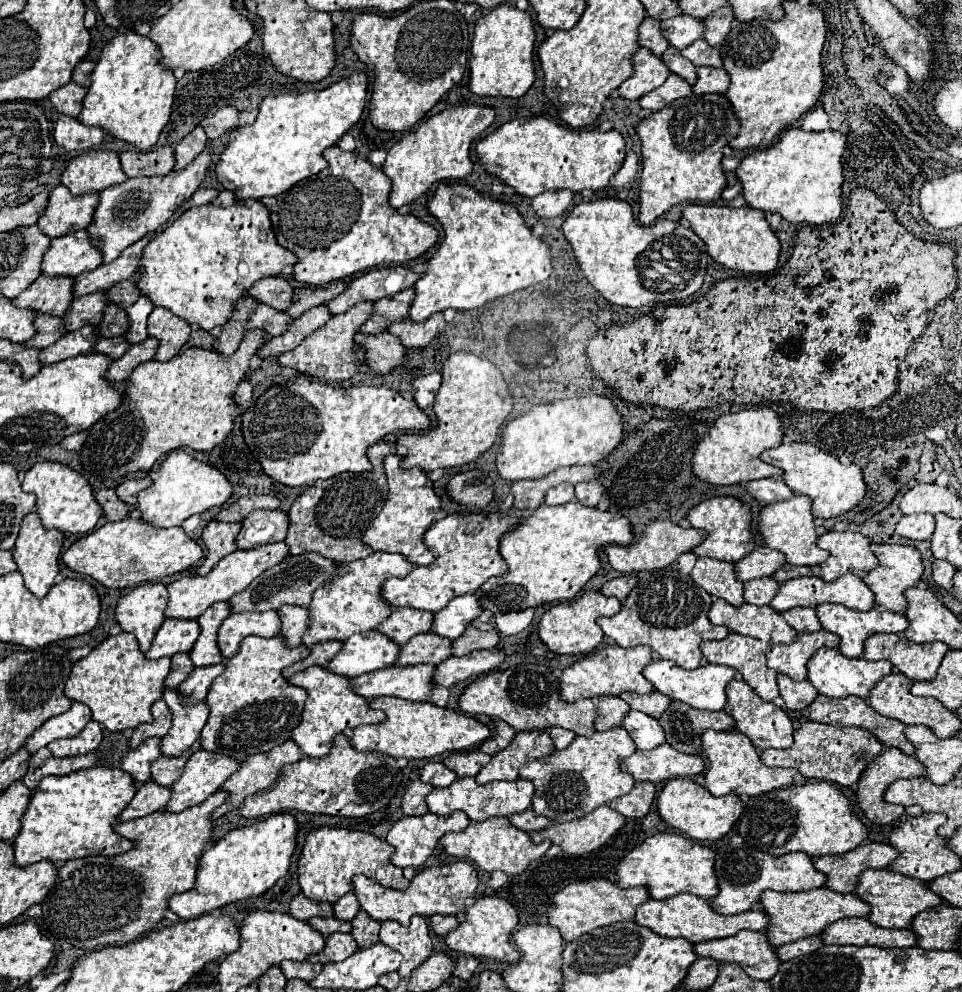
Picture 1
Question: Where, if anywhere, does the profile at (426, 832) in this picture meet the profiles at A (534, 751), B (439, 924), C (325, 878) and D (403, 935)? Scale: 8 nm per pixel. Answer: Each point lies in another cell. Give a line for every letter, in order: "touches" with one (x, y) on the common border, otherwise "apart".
A: apart
B: apart
C: touches (392, 854)
D: apart

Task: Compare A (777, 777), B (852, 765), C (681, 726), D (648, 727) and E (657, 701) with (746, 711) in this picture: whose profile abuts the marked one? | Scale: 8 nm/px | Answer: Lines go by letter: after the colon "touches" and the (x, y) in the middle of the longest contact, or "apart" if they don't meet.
A: touches (748, 739)
B: touches (781, 748)
C: touches (732, 717)
D: apart
E: apart

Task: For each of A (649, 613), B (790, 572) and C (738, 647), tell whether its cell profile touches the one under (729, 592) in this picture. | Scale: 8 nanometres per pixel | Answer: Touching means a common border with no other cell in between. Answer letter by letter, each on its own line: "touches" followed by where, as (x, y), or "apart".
A: touches (700, 586)
B: apart
C: apart

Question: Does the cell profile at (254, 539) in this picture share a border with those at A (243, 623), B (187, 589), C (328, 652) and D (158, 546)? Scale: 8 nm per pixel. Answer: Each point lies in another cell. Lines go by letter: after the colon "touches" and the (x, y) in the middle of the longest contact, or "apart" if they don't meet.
A: apart
B: touches (261, 544)
C: apart
D: apart

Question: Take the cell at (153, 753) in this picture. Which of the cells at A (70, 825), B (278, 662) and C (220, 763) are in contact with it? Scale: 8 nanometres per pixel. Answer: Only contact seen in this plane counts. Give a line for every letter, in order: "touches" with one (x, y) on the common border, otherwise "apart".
A: touches (130, 775)
B: apart
C: apart

